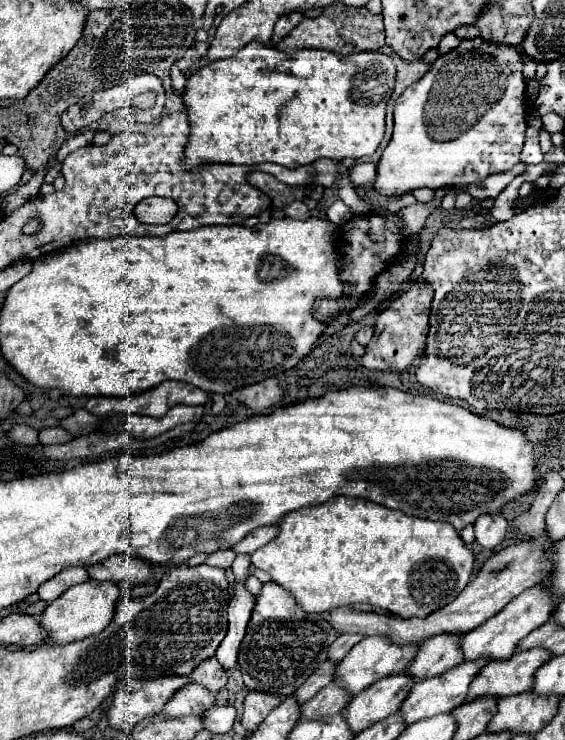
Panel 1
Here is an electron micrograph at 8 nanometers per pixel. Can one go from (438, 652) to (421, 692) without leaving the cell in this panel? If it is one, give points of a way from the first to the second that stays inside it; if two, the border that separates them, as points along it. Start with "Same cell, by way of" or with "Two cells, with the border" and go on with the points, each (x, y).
Two cells, with the border (415, 683), (439, 677), (446, 673), (446, 671), (452, 670), (452, 667), (457, 667), (463, 662)

